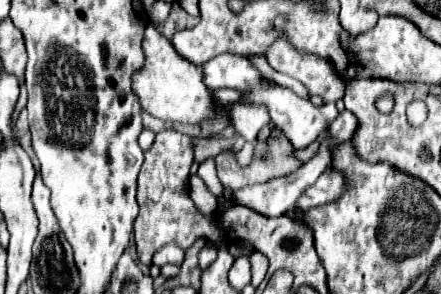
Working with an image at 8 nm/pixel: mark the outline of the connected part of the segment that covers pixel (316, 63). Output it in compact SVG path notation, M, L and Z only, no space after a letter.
M284 35L268 47L266 59L276 71L304 83L310 95L320 96L324 103L344 96L345 83L337 80L333 66L312 54L296 51Z

